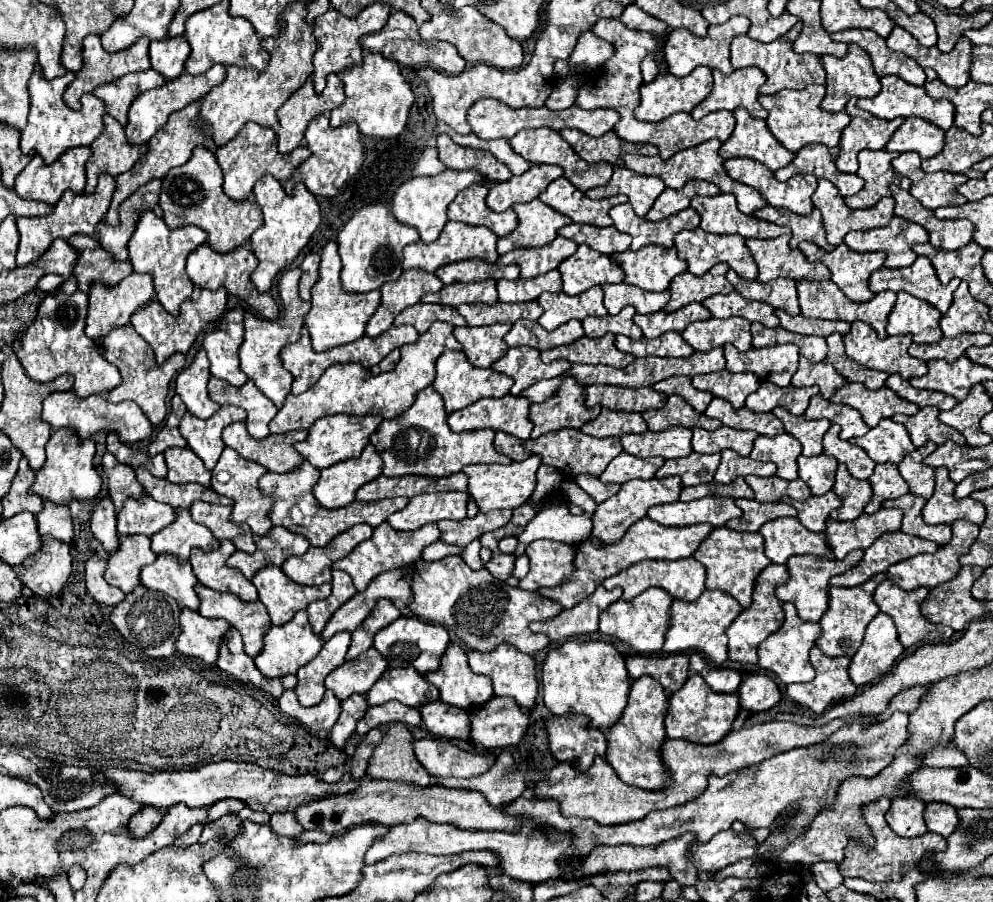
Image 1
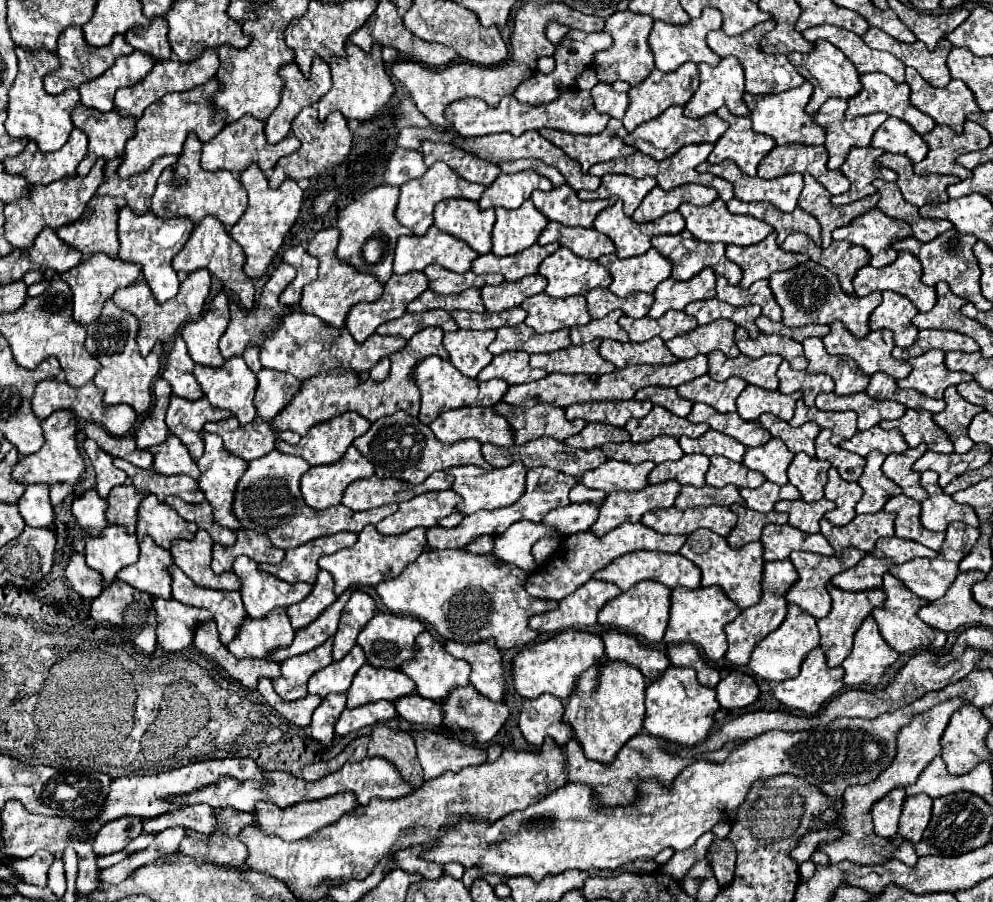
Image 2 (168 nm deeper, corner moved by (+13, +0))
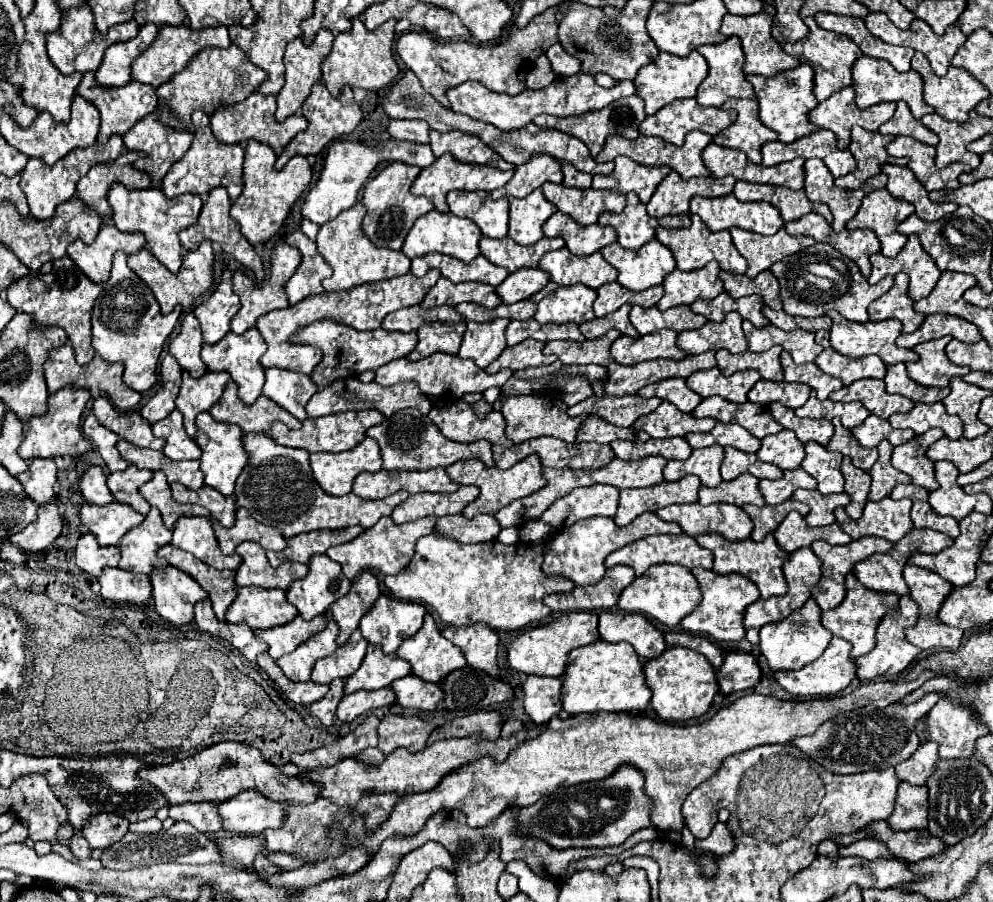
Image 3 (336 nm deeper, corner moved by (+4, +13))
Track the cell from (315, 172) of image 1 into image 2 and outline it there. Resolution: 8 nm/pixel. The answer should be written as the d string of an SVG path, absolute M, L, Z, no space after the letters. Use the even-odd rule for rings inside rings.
M305 107L295 119L293 119L293 135L301 141L301 149L297 149L295 153L283 157L275 169L271 169L271 175L269 175L269 187L279 187L281 181L285 179L311 179L311 177L317 177L317 175L323 175L327 173L329 169L341 165L349 151L351 151L351 141L353 141L353 133L349 131L347 127L347 119L335 111L335 113L329 113L323 121L319 121L317 117L317 109L315 107Z

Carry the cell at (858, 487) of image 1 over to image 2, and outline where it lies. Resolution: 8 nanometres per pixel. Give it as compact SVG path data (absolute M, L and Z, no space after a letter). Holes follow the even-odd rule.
M835 467L829 469L829 483L825 487L825 497L837 505L831 513L825 513L825 519L831 525L847 525L855 517L855 505L863 497L863 489L857 483L849 483L841 479Z

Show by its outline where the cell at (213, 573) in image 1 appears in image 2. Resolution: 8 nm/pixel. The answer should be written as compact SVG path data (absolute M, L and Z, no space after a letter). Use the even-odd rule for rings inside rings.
M197 531L193 539L177 539L171 543L171 557L181 571L197 585L213 590L238 591L241 583L233 571L216 575L211 571L213 539L207 531Z

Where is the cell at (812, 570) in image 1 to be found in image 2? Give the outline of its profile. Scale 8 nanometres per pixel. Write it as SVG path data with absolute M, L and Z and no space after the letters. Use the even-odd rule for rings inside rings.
M847 549L843 551L843 557L825 557L825 555L817 555L817 553L807 553L807 551L795 551L791 553L791 561L799 573L799 581L787 591L787 601L795 603L799 607L803 607L807 613L811 613L815 619L823 619L829 615L831 611L831 597L827 593L827 583L831 581L833 575L847 571L849 567L857 565L867 553L861 549Z

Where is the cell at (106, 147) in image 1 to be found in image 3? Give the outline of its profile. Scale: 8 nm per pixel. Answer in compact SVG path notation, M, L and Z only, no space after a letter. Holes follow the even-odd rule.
M88 72L84 74L80 86L76 88L76 94L80 94L84 100L92 102L98 112L100 112L100 118L102 118L102 124L100 124L100 132L98 132L98 142L104 144L112 134L124 134L128 132L140 118L148 116L150 112L156 110L156 104L158 104L158 98L156 98L156 90L148 84L140 84L140 82L130 82L126 84L124 88L104 88L100 84L96 84L94 80L94 72Z

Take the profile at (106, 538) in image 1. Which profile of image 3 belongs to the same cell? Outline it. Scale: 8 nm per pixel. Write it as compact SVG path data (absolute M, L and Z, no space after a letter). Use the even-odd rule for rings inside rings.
M92 466L86 470L86 474L80 478L80 492L86 502L103 506L115 501L108 486L106 486L106 474L102 468Z

